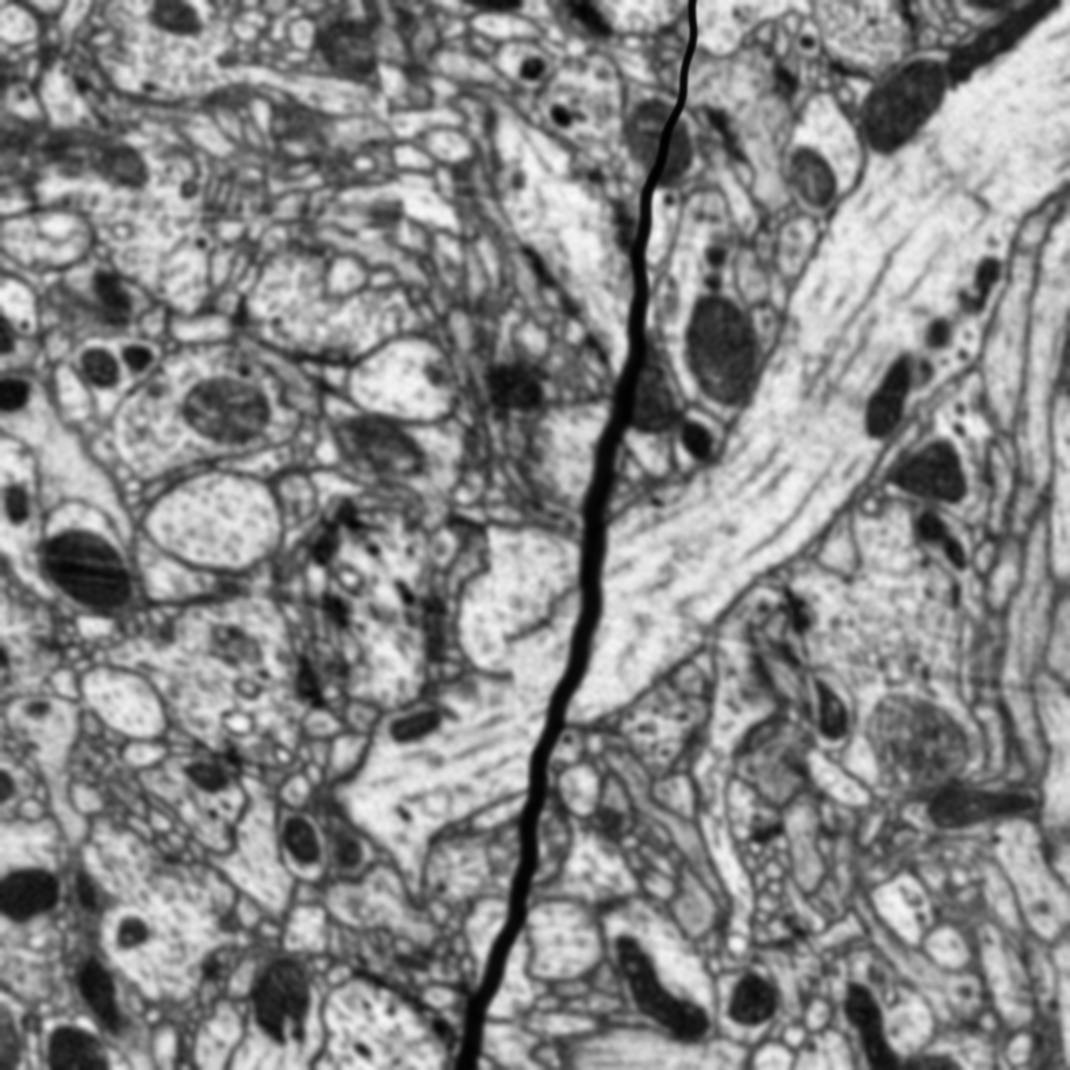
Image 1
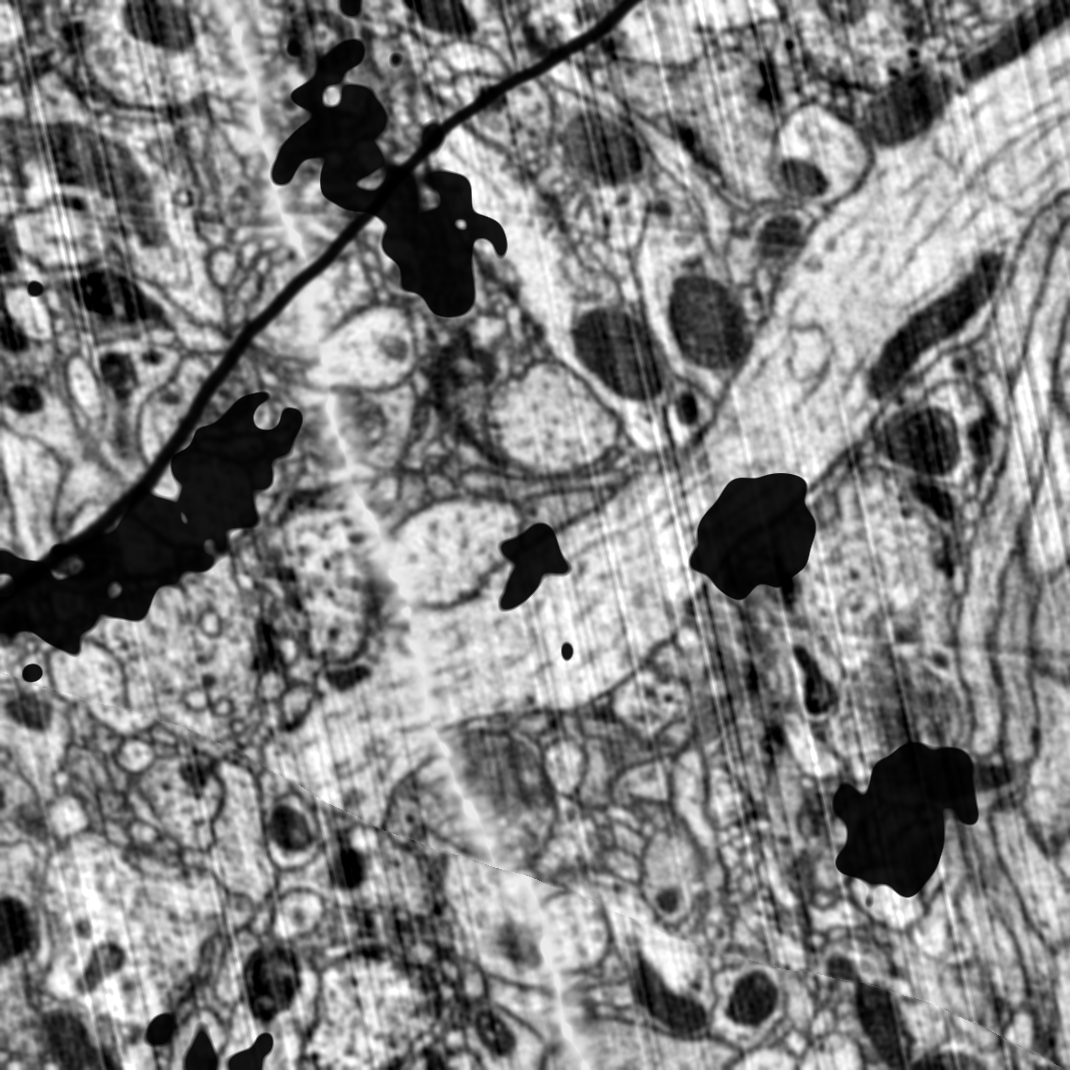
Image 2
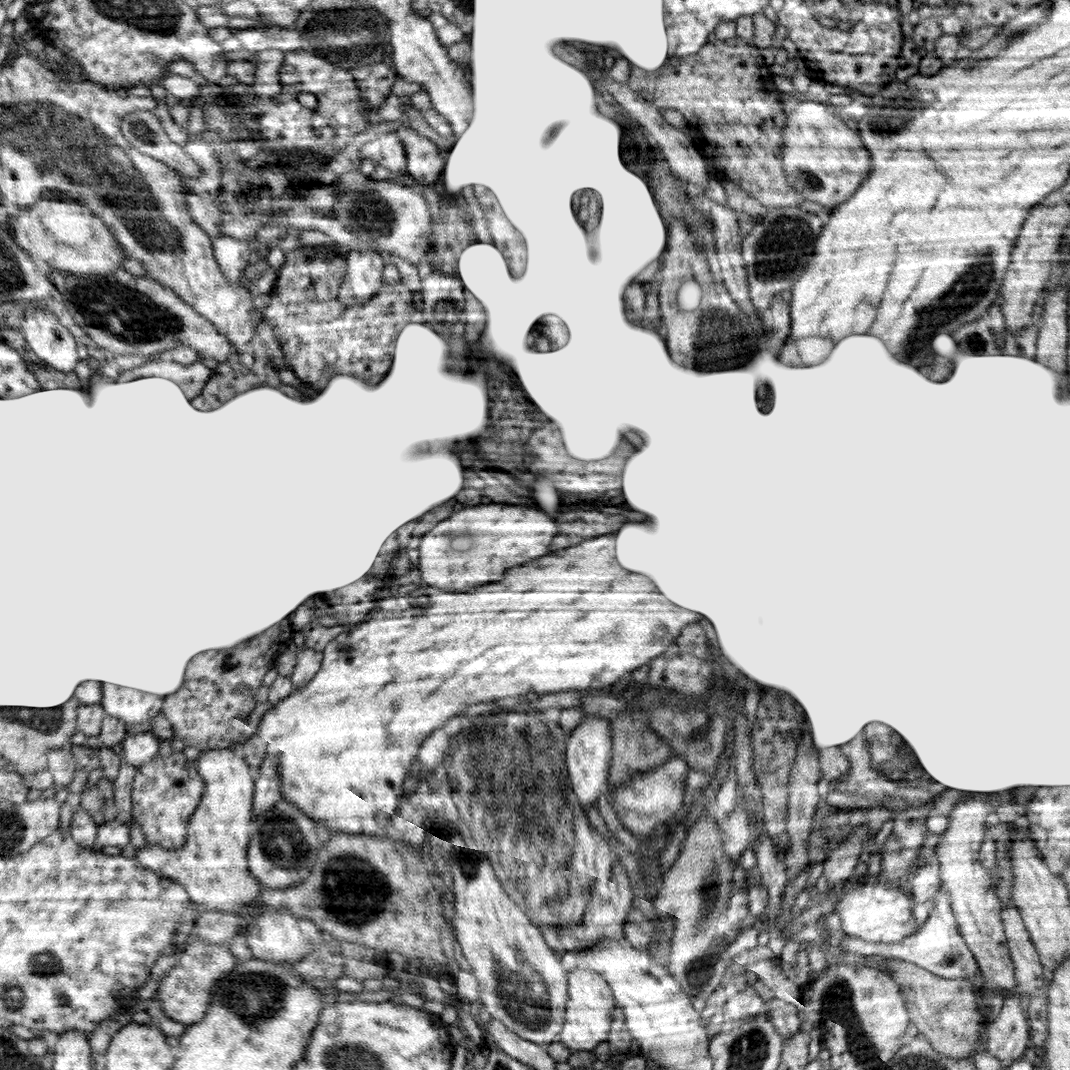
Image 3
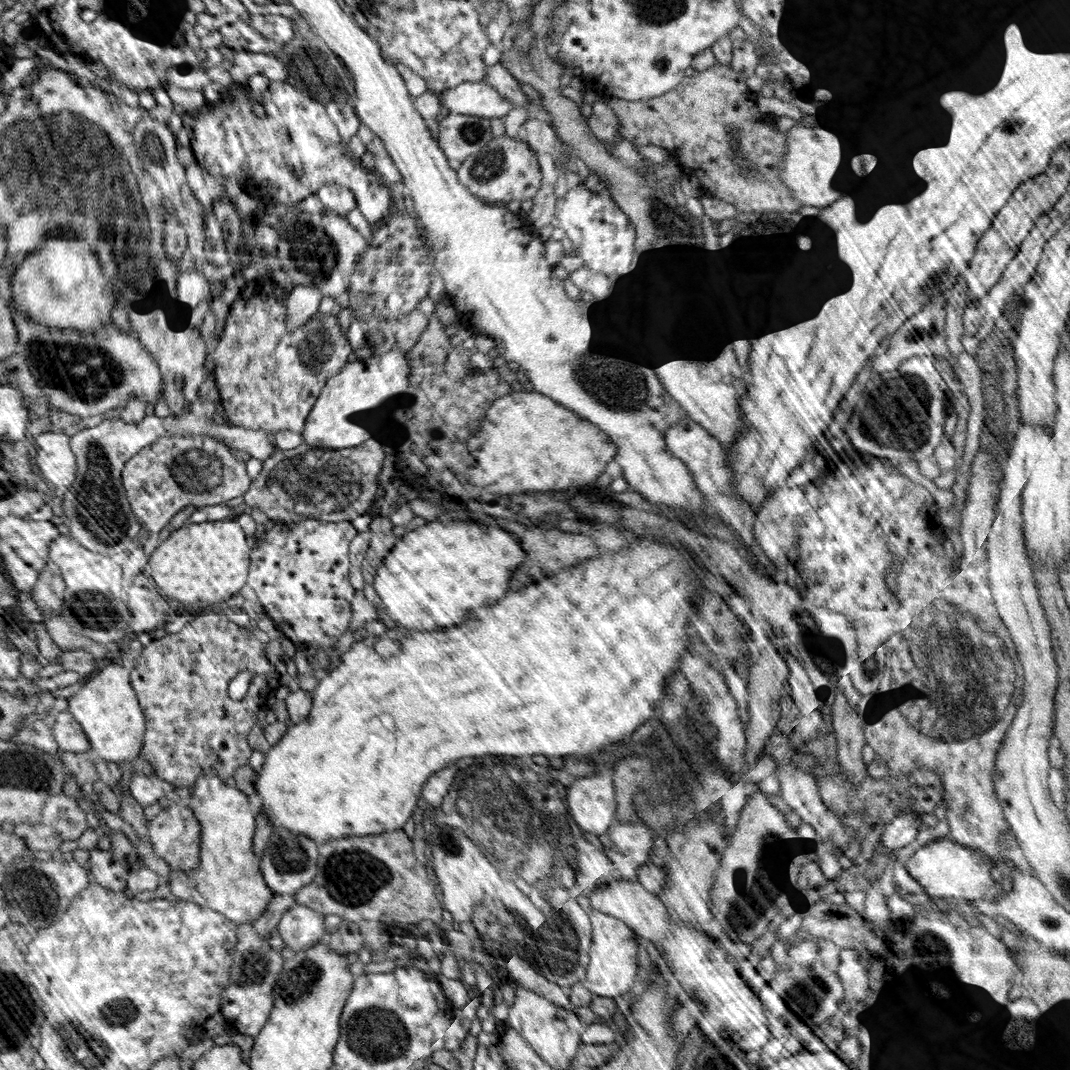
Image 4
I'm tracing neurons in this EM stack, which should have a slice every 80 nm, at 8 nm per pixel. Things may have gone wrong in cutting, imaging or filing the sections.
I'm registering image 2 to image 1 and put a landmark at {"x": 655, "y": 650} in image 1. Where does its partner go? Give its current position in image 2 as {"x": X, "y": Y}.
{"x": 642, "y": 634}

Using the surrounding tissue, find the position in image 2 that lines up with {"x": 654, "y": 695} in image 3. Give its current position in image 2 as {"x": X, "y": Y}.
{"x": 623, "y": 713}

